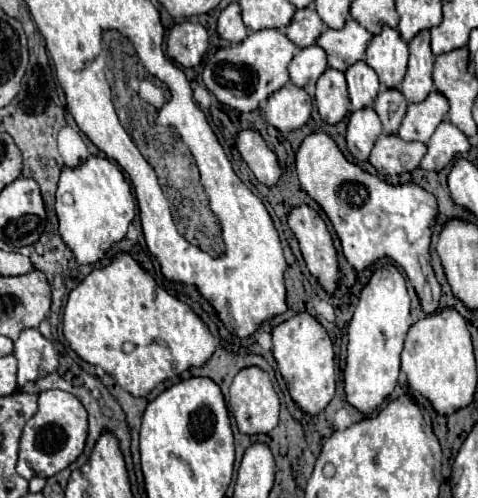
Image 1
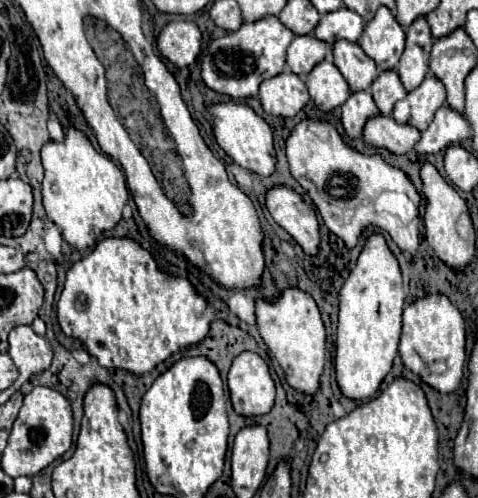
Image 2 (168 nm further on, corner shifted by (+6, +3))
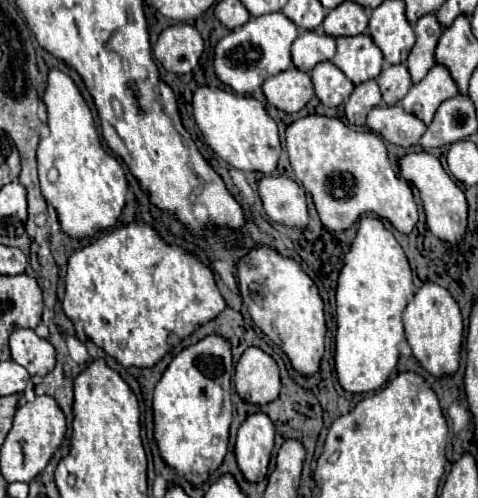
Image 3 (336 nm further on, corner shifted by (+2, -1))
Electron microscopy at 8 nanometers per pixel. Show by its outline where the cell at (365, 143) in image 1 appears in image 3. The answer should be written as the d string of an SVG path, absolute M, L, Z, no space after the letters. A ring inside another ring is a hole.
M369 80L365 84L355 86L353 94L349 96L349 100L345 104L345 116L351 124L363 126L367 114L381 104L383 104L383 98L381 98L379 86L375 84L375 80Z

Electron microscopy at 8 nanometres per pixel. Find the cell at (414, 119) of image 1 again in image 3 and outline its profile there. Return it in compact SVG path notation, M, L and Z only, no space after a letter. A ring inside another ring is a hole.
M435 64L421 82L411 86L407 96L401 100L401 106L405 112L417 116L429 126L439 104L453 96L457 96L457 86L453 84L453 78L449 76L447 68Z

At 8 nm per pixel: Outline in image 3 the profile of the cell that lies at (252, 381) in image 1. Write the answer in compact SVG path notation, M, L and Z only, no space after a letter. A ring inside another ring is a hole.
M247 348L235 366L235 390L247 404L269 404L281 390L277 362L261 348Z

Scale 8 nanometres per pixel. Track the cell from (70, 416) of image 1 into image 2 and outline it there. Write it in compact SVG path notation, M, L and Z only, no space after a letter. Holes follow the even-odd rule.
M35 386L25 396L19 416L9 434L7 448L3 450L3 458L1 458L3 472L11 478L35 476L37 472L41 472L45 466L49 466L53 460L57 460L71 448L71 434L73 434L73 412L67 398L57 390Z

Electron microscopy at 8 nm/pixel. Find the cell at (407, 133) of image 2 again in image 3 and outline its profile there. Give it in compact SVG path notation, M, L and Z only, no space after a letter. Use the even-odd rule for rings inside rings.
M401 106L373 108L367 116L367 126L387 142L403 148L415 146L427 128L417 116L407 114Z

